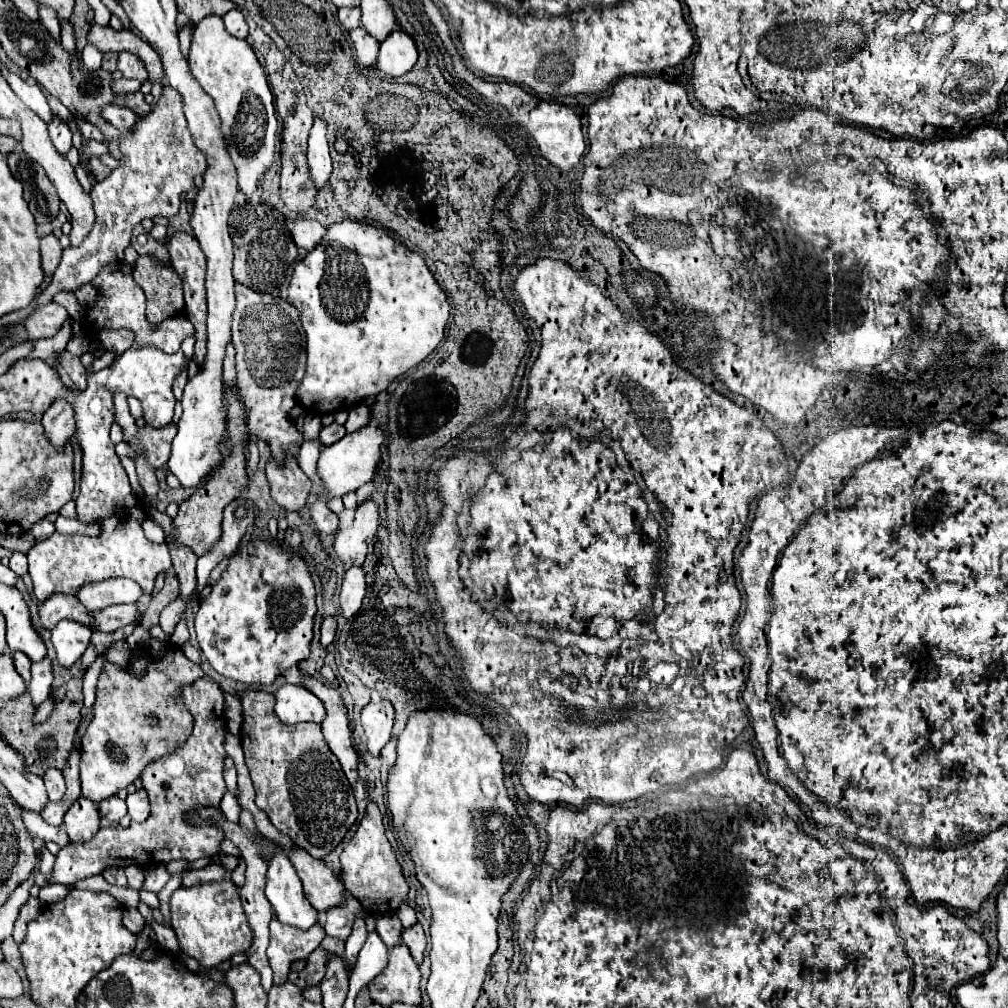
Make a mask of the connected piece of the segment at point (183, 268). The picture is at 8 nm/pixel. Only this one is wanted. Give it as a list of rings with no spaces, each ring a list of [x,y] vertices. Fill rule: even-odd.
[[[177,231],[171,237],[169,255],[171,255],[171,259],[169,259],[171,267],[183,279],[183,289],[185,289],[185,315],[195,325],[195,339],[197,339],[197,343],[195,343],[195,361],[199,365],[203,365],[205,341],[207,341],[207,335],[205,335],[205,319],[207,319],[207,305],[205,305],[205,267],[207,265],[205,265],[205,255],[199,249],[199,241],[193,235],[183,233],[183,231]]]

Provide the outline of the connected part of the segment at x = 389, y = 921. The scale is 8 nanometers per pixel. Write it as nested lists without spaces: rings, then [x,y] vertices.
[[[397,915],[393,917],[377,917],[377,933],[379,937],[383,939],[383,943],[393,949],[395,945],[401,943],[401,933],[403,933],[403,927],[401,927],[401,921]]]

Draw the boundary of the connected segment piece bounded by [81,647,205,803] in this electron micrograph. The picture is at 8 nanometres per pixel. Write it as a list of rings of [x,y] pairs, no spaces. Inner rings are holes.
[[[169,647],[163,655],[151,657],[145,649],[141,649],[147,659],[145,675],[137,677],[127,667],[115,665],[105,661],[99,681],[97,681],[97,699],[93,703],[93,719],[87,727],[87,733],[81,741],[83,753],[81,753],[81,793],[89,801],[101,803],[109,797],[113,797],[119,789],[127,789],[139,775],[145,765],[157,761],[159,757],[165,757],[173,753],[177,747],[181,747],[183,741],[187,741],[189,733],[193,731],[193,715],[185,709],[185,703],[181,701],[181,689],[185,685],[191,685],[193,681],[201,679],[205,673],[199,665],[191,663],[181,649]],[[149,715],[157,717],[157,725],[149,723]]]

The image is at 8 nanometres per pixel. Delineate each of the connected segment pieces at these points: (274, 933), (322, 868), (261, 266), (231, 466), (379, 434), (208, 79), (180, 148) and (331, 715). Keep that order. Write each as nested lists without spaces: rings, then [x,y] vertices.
[[[277,919],[271,921],[271,945],[267,949],[267,957],[273,969],[273,983],[285,983],[289,975],[291,961],[307,959],[307,955],[319,947],[325,937],[325,929],[321,923],[303,931],[297,927],[289,927]]]
[[[295,847],[287,851],[305,889],[305,897],[315,909],[333,909],[345,903],[345,887],[335,871],[323,859],[313,859],[307,851]]]
[[[245,201],[243,207],[235,205],[231,209],[229,233],[231,233],[233,245],[235,245],[235,261],[233,261],[233,277],[235,277],[235,281],[241,283],[241,285],[247,285],[247,287],[251,287],[253,291],[259,291],[259,293],[275,293],[275,291],[279,291],[279,287],[285,283],[287,271],[297,261],[297,245],[295,245],[289,229],[287,229],[285,215],[279,209],[275,209],[273,205],[269,205],[267,201],[257,203],[257,205],[253,205],[251,201]]]
[[[225,389],[225,401],[229,407],[229,437],[221,445],[225,453],[225,461],[213,471],[207,485],[197,489],[197,493],[179,505],[179,515],[175,517],[175,537],[183,545],[189,545],[197,555],[205,555],[207,549],[221,537],[221,517],[223,509],[237,497],[237,493],[247,485],[247,473],[245,473],[245,441],[249,439],[247,429],[247,409],[241,401],[241,395],[237,389]]]
[[[365,425],[355,433],[347,433],[341,441],[321,451],[317,471],[325,483],[325,491],[329,497],[343,497],[345,493],[355,491],[373,479],[373,473],[377,471],[377,465],[381,459],[383,439],[385,439],[385,433],[379,425]]]
[[[219,15],[205,17],[195,25],[189,47],[189,63],[199,85],[207,95],[213,97],[221,115],[221,129],[237,167],[239,189],[245,195],[251,195],[257,189],[259,179],[265,175],[265,171],[269,171],[275,153],[277,119],[265,71],[249,43],[229,35],[223,25],[223,17]]]
[[[169,85],[163,87],[163,95],[161,95],[159,103],[155,105],[155,109],[149,115],[145,115],[135,125],[135,129],[131,133],[121,137],[121,153],[123,153],[123,157],[119,159],[119,167],[105,181],[93,185],[91,197],[93,197],[93,209],[95,209],[95,225],[93,225],[91,233],[87,235],[87,239],[81,245],[67,247],[63,251],[61,265],[57,267],[55,275],[51,277],[51,283],[39,295],[35,309],[51,303],[53,295],[59,293],[59,291],[75,291],[75,289],[91,283],[93,277],[97,277],[97,273],[101,273],[101,269],[105,269],[105,265],[121,263],[123,257],[125,257],[123,251],[131,243],[131,233],[141,223],[141,219],[157,217],[157,215],[163,215],[167,219],[173,217],[179,211],[179,197],[195,187],[195,183],[193,183],[195,175],[203,175],[205,167],[207,167],[203,153],[195,147],[195,143],[191,139],[191,133],[187,129],[181,97]]]
[[[301,673],[301,675],[303,675],[305,687],[311,693],[315,693],[327,709],[327,717],[321,723],[325,741],[327,741],[329,749],[337,755],[349,783],[355,785],[357,779],[359,779],[359,775],[357,775],[357,753],[355,753],[353,743],[351,743],[351,729],[349,729],[347,709],[341,701],[341,695],[339,695],[339,691],[335,691],[331,687],[325,687],[319,679],[313,679],[305,673]]]

